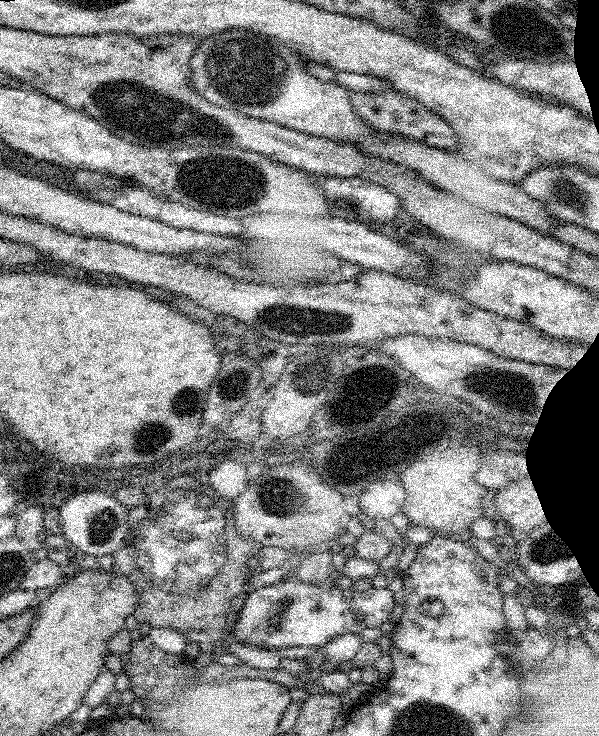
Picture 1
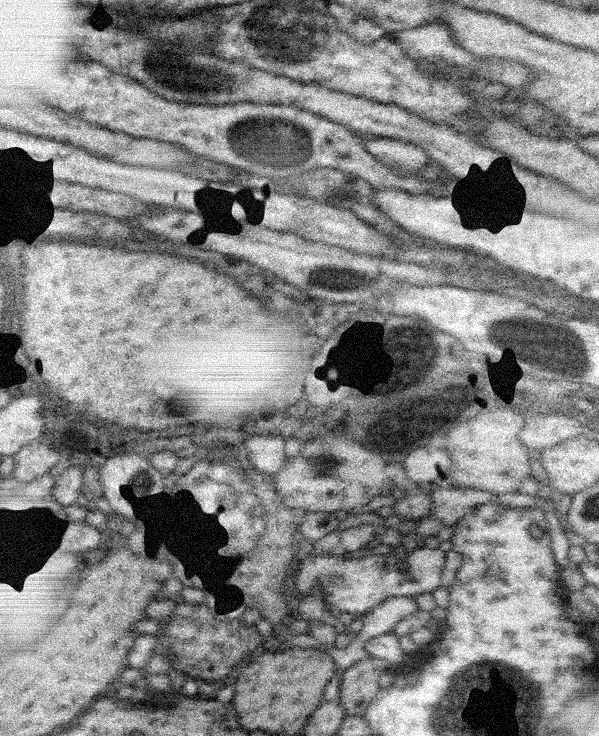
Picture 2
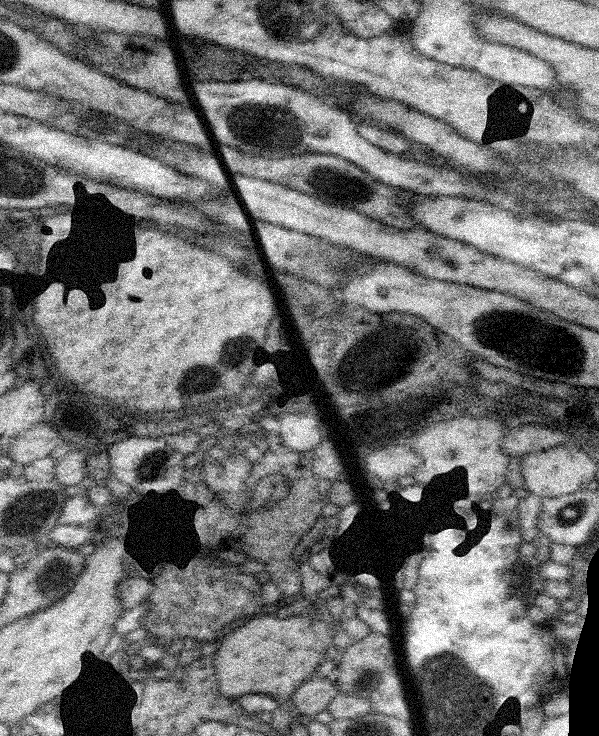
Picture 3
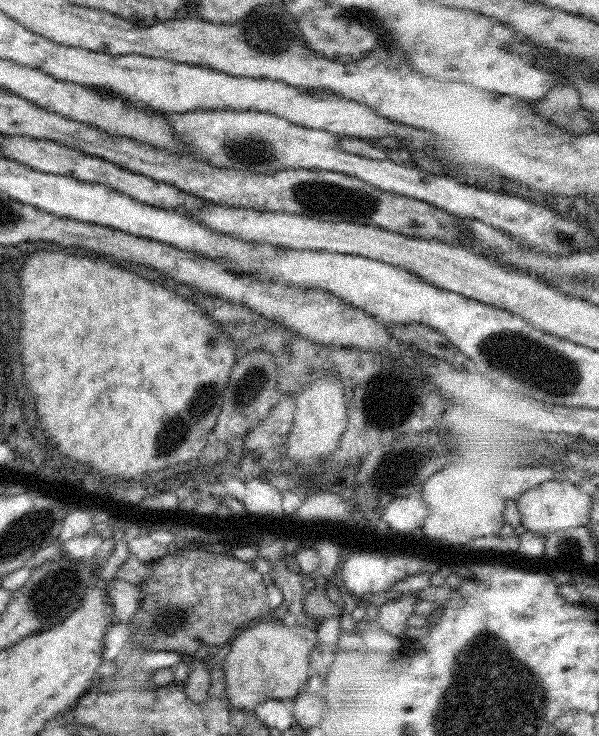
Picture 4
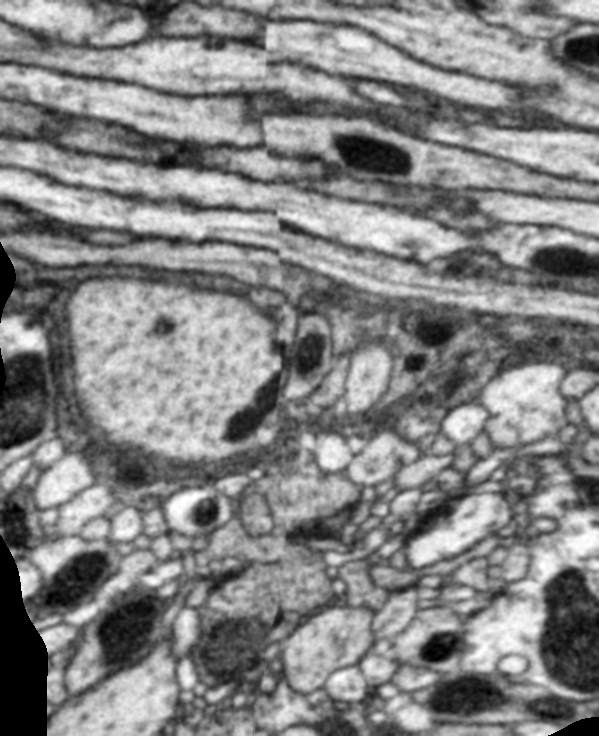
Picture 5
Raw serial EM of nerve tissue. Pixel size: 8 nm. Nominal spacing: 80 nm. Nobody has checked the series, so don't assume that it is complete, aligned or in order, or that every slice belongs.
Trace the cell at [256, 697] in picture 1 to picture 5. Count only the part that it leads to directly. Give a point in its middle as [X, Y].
[336, 638]

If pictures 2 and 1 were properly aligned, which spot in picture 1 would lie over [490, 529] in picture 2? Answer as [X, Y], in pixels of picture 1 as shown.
[436, 570]

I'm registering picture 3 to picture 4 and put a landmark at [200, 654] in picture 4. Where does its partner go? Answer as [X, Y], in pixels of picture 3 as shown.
[186, 651]

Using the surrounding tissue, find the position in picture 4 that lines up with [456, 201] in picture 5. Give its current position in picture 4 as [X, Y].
[422, 256]

